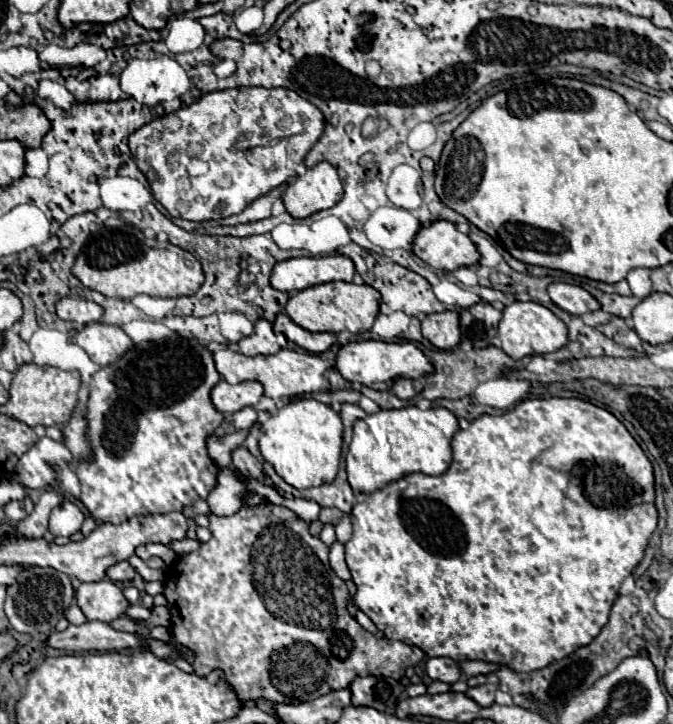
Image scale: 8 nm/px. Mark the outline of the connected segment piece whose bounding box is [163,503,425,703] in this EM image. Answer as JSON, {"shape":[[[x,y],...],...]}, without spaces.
{"shape":[[[261,503],[257,507],[241,507],[241,511],[237,511],[231,517],[217,517],[217,515],[209,515],[209,529],[213,533],[213,537],[203,543],[197,551],[191,551],[183,557],[177,559],[177,563],[173,567],[167,569],[167,579],[165,579],[165,591],[163,595],[167,597],[167,609],[171,613],[171,625],[173,625],[173,637],[177,643],[189,647],[191,651],[195,651],[195,673],[199,677],[207,677],[211,671],[219,669],[223,673],[223,679],[231,685],[231,689],[235,691],[235,695],[239,697],[241,703],[249,701],[249,699],[269,699],[273,703],[303,703],[303,701],[313,701],[333,689],[345,689],[349,687],[349,683],[355,677],[365,677],[365,675],[373,675],[373,677],[391,677],[395,681],[401,681],[405,677],[405,669],[411,665],[417,665],[425,653],[417,647],[409,647],[401,641],[391,641],[391,639],[377,639],[375,635],[371,635],[369,631],[365,631],[355,617],[349,615],[347,611],[347,585],[345,581],[341,581],[331,565],[329,565],[329,547],[319,539],[313,537],[309,533],[309,523],[303,521],[301,517],[297,517],[291,509],[287,507],[279,507],[273,503]]]}

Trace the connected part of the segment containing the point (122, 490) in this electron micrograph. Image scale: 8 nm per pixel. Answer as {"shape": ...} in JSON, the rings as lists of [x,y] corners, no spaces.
{"shape":[[[165,339],[157,343],[139,343],[133,349],[129,349],[117,363],[101,367],[89,385],[89,399],[87,399],[87,419],[89,419],[89,439],[93,443],[93,459],[89,463],[77,465],[77,477],[81,481],[81,503],[89,509],[89,513],[103,521],[103,523],[121,523],[133,515],[145,515],[145,513],[157,513],[157,511],[181,511],[185,505],[191,505],[197,497],[207,497],[209,491],[215,485],[215,473],[217,465],[209,459],[205,449],[205,439],[219,427],[223,421],[223,415],[213,407],[209,393],[213,385],[221,377],[217,375],[217,369],[213,365],[211,353],[203,345],[195,345],[183,339]]]}

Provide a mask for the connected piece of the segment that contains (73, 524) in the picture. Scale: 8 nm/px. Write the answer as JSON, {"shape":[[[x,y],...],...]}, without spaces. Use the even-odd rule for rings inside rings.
{"shape":[[[63,501],[59,507],[55,507],[51,511],[51,517],[49,517],[49,531],[57,537],[57,535],[63,535],[63,537],[71,537],[73,533],[77,533],[83,525],[83,511],[71,503],[71,501]]]}

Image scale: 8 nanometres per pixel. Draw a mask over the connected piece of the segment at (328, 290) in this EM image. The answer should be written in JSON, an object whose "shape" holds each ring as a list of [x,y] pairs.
{"shape":[[[331,281],[307,287],[299,291],[297,295],[289,297],[285,313],[303,329],[307,331],[325,331],[325,333],[339,333],[339,331],[351,331],[351,333],[363,333],[373,327],[373,321],[379,313],[379,291],[375,291],[369,285],[355,285],[345,281]]]}

